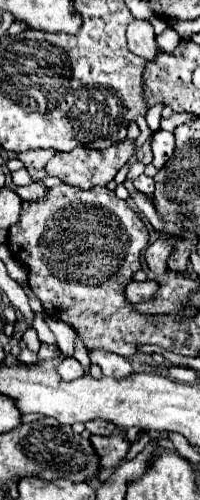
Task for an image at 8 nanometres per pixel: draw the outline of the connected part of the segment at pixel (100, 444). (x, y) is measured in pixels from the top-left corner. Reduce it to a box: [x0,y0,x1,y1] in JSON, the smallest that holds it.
[90,435,128,469]

